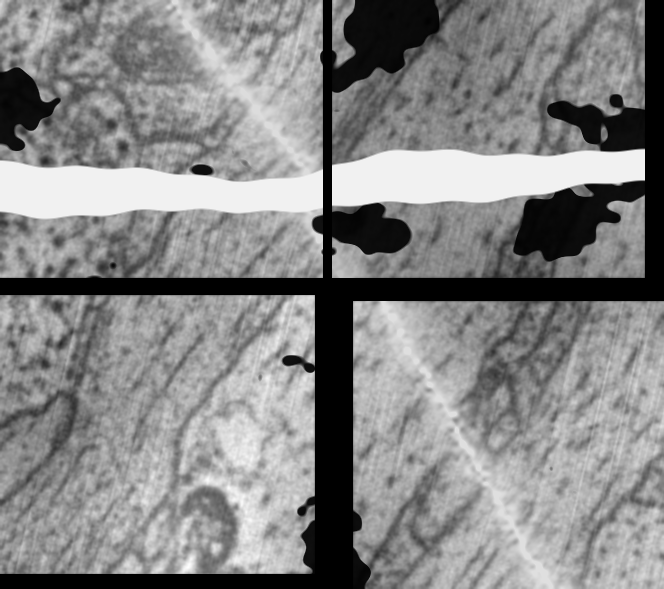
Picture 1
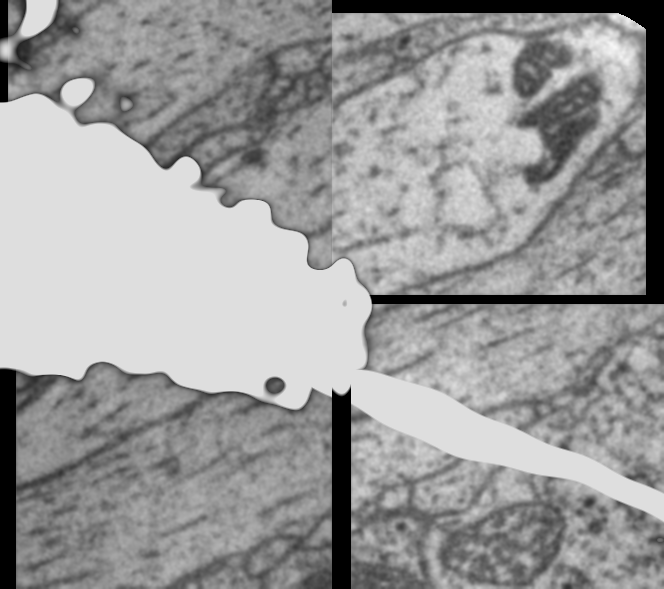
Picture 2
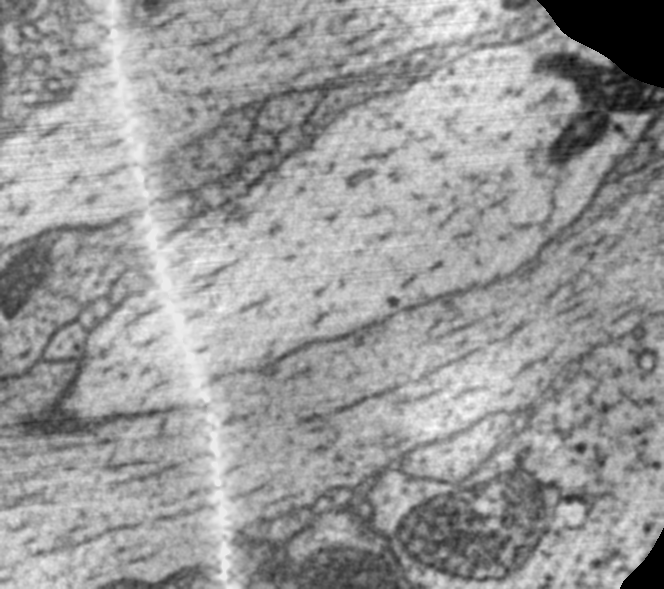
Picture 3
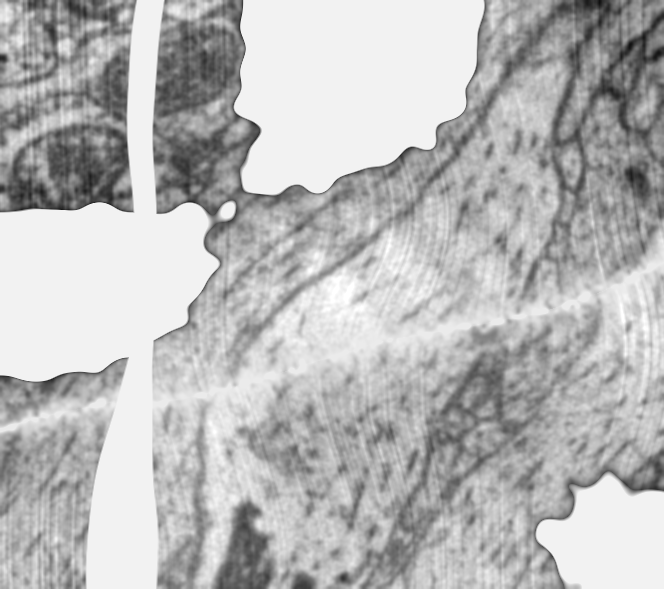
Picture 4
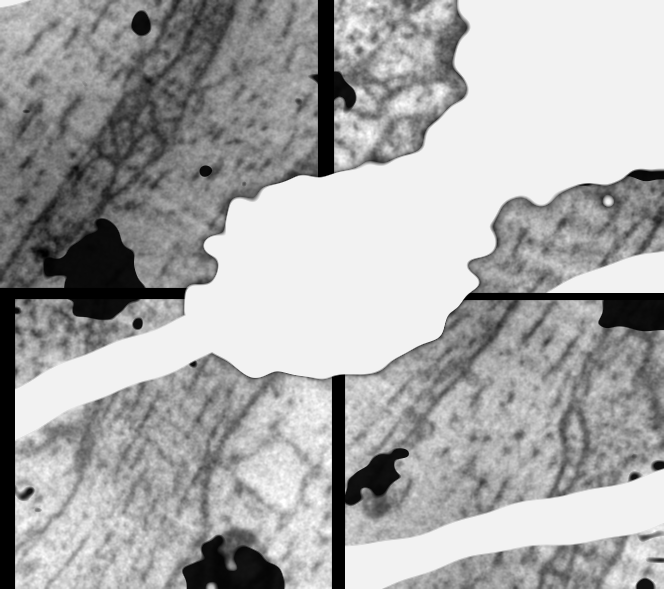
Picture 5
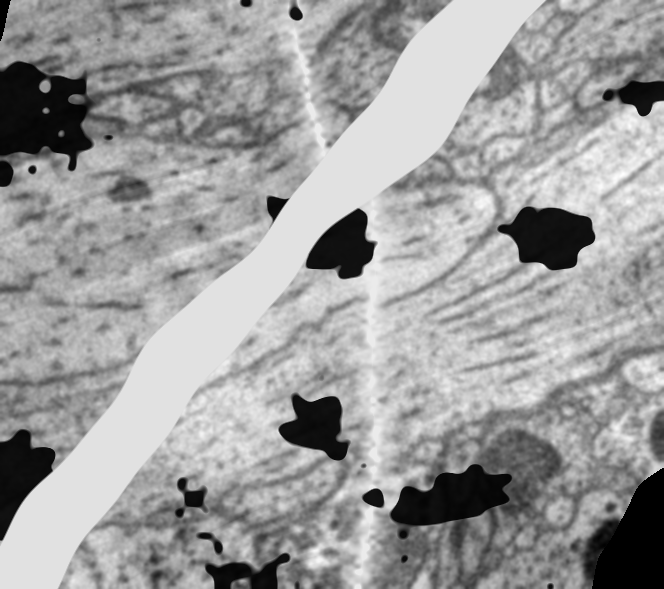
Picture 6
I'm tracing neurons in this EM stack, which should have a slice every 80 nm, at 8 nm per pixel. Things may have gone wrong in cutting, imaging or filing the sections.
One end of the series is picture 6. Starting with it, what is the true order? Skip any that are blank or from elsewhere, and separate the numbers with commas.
6, 3, 4, 2, 5, 1

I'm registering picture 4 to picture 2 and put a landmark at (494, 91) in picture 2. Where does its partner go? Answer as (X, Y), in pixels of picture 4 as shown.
(324, 548)

